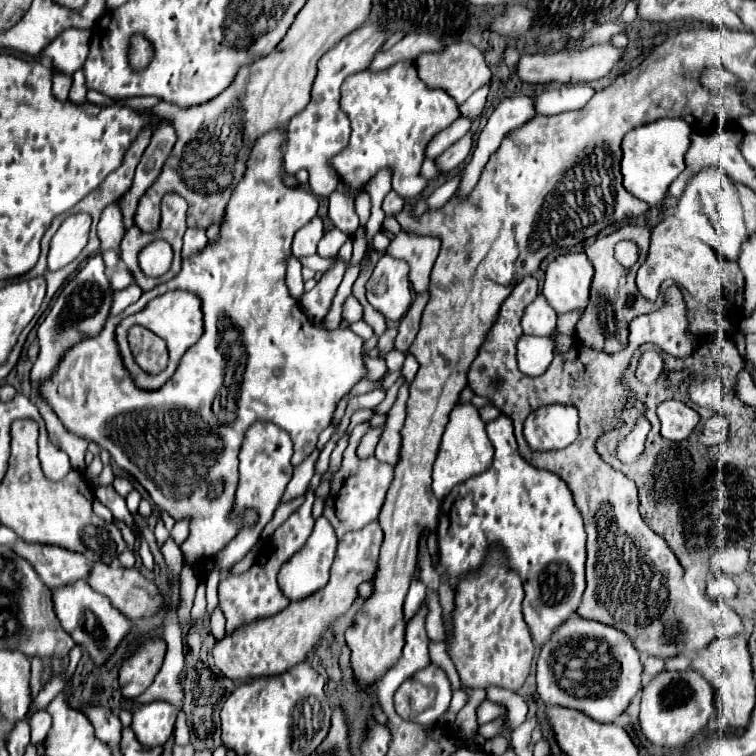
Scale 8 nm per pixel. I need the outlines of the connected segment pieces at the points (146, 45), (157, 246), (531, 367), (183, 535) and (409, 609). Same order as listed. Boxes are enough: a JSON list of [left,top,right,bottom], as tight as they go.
[[129,34,153,70],[137,240,173,278],[517,336,553,376],[170,519,189,546],[403,582,425,622]]

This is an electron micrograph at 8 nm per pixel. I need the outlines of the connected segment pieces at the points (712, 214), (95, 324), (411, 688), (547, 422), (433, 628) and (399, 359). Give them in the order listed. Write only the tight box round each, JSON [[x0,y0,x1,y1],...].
[[675,168,745,260],[31,254,113,390],[393,664,453,724],[523,404,577,450],[425,591,445,642],[385,352,403,374]]

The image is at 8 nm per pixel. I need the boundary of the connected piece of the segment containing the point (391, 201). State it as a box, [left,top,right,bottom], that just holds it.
[382,190,405,216]

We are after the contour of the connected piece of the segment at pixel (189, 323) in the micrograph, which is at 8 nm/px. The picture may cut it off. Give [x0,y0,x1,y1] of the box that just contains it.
[115,290,203,390]

